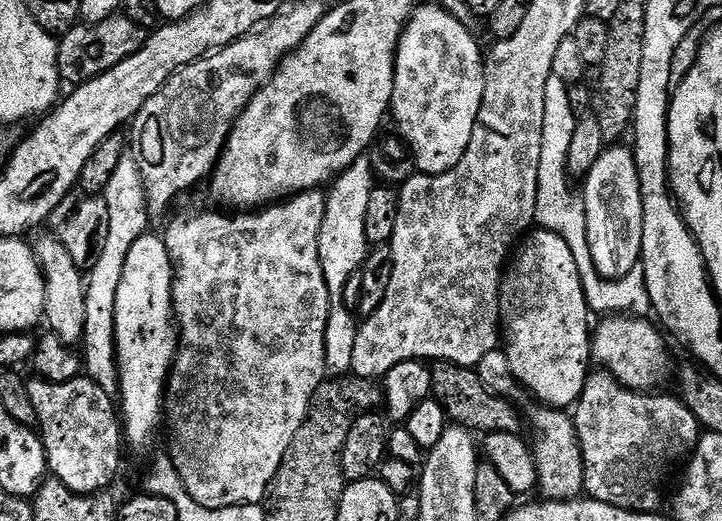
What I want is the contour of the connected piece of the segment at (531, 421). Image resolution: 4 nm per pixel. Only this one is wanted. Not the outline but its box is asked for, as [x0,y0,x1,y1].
[527,406,584,500]

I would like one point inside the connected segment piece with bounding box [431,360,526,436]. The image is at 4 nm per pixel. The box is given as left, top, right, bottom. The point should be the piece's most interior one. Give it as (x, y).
(467, 404)

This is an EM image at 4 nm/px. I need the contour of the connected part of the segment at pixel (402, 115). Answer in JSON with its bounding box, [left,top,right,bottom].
[390,3,486,176]

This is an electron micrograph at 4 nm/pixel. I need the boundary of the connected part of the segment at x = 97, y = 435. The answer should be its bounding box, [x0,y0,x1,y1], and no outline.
[27,374,122,496]

